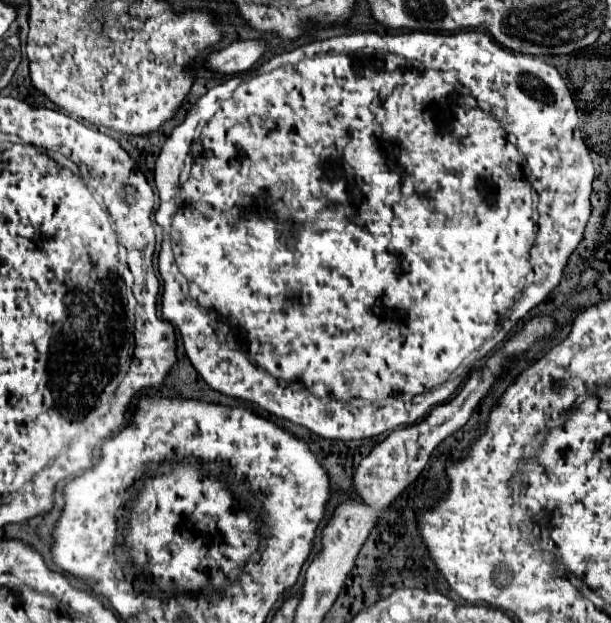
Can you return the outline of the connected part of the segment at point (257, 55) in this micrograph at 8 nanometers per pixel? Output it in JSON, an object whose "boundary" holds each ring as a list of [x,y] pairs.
{"boundary":[[[263,39],[237,41],[221,51],[211,53],[207,57],[207,67],[225,75],[245,73],[263,57],[265,51],[267,51],[267,43]]]}

